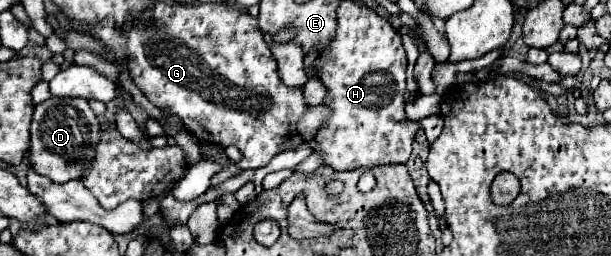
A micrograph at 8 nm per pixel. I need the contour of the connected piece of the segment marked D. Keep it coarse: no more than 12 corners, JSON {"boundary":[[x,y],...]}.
{"boundary":[[86,99],[34,107],[30,163],[52,179],[82,179],[100,121]]}

